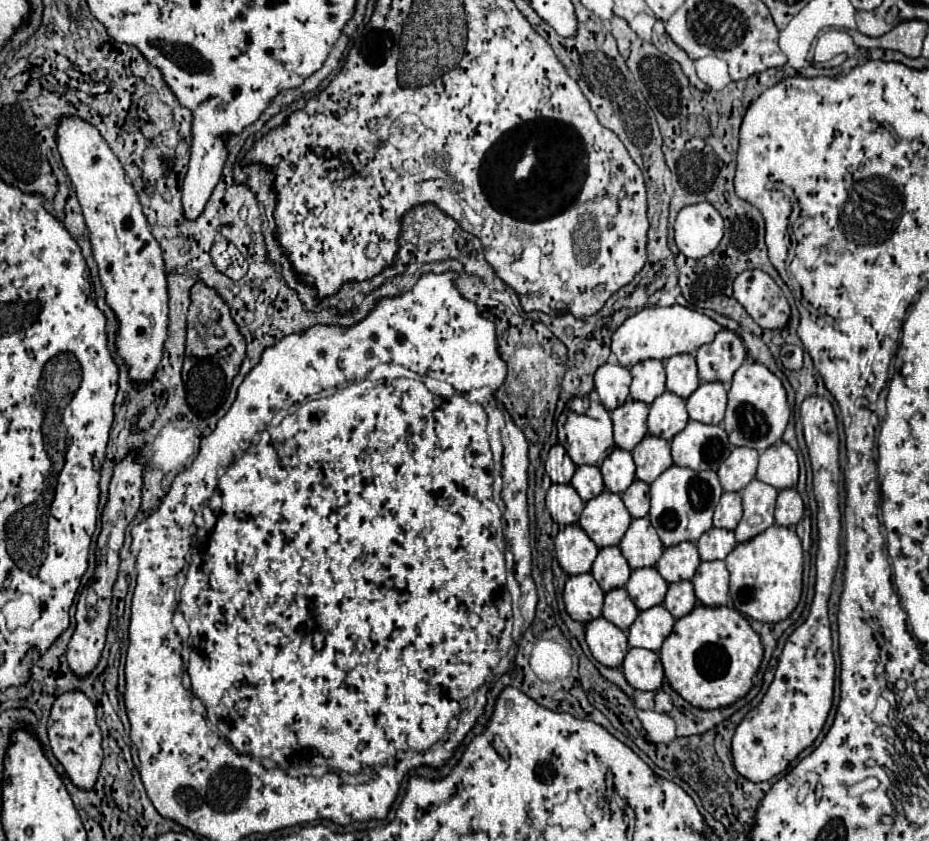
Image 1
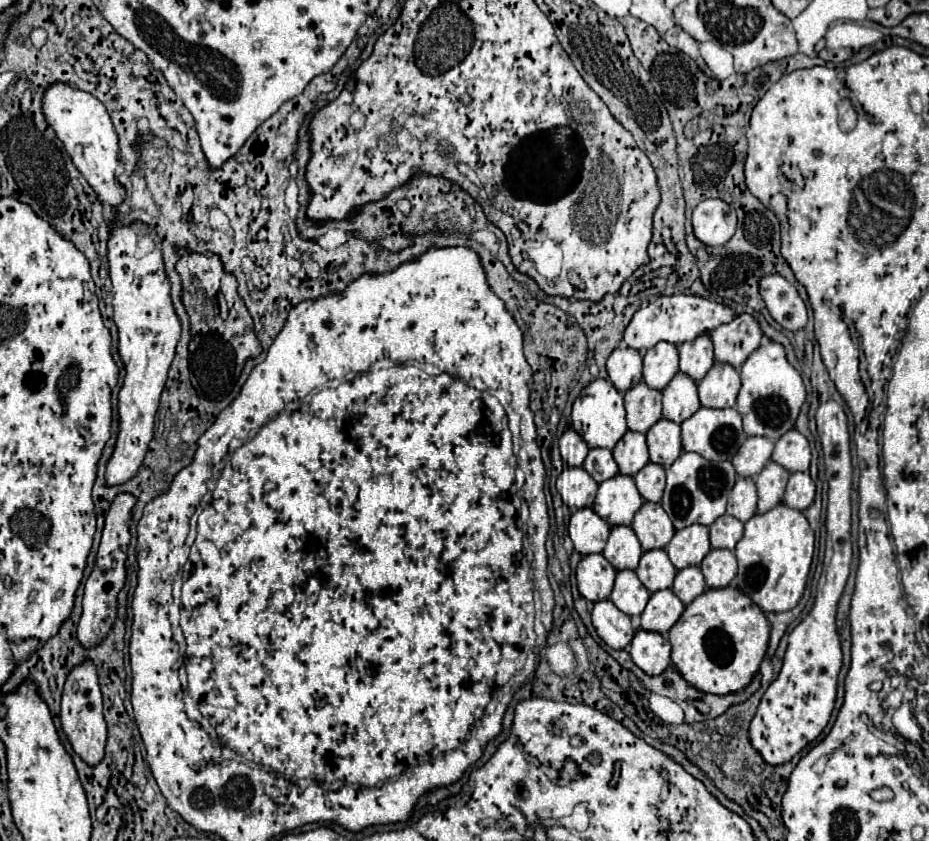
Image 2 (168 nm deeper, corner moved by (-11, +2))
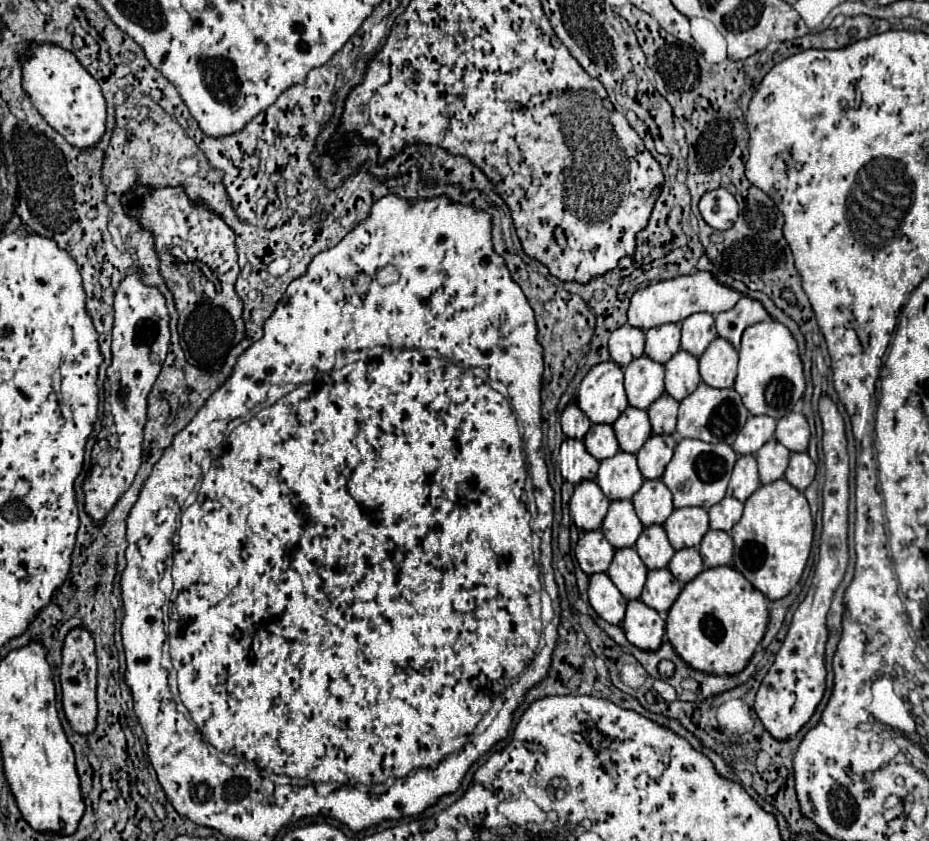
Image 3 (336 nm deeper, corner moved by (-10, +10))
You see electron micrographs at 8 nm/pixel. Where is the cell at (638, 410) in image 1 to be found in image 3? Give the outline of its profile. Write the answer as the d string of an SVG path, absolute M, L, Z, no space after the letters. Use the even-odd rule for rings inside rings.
M645 355L633 359L625 367L625 391L629 405L635 409L649 409L663 393L663 365L647 359Z

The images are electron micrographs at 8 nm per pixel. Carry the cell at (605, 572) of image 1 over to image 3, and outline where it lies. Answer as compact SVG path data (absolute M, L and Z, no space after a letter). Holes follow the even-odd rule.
M619 501L609 505L609 513L603 519L601 531L605 539L615 547L615 549L627 549L635 547L639 535L643 533L643 525L639 517L635 515L633 503L631 501Z

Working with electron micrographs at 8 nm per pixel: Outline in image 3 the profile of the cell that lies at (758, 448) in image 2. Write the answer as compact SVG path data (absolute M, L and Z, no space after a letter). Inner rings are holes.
M767 415L749 417L733 443L733 451L737 455L755 455L769 439L773 439L775 425L777 421Z

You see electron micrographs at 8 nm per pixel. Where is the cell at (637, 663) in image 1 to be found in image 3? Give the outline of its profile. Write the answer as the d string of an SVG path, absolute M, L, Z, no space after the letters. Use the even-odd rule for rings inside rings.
M629 601L623 619L623 633L639 649L657 651L665 637L665 621L641 601Z

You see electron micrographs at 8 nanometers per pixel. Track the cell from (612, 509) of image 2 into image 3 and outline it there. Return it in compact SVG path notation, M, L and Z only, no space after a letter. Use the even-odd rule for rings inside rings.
M619 451L615 457L601 461L597 485L609 501L631 499L643 485L643 477L639 473L635 455Z

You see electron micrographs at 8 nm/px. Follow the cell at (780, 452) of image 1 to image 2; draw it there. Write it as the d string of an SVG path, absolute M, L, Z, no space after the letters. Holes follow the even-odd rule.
M792 429L784 433L774 447L772 459L782 465L786 471L796 473L796 471L808 471L810 465L810 445L808 439L798 431Z

